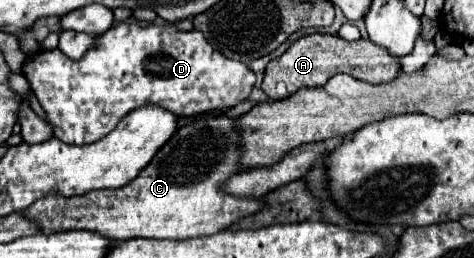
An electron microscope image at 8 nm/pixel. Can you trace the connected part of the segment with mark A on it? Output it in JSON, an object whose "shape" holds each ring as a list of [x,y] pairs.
{"shape":[[[309,34],[299,38],[289,46],[285,54],[279,58],[271,60],[265,70],[263,78],[263,92],[273,98],[273,100],[283,100],[293,92],[299,92],[301,88],[317,88],[323,86],[331,76],[345,72],[357,80],[369,82],[369,84],[381,84],[381,82],[391,82],[397,78],[401,72],[399,58],[393,56],[387,48],[381,48],[373,44],[369,38],[359,38],[359,40],[343,40],[341,36],[331,36],[331,34]]]}

